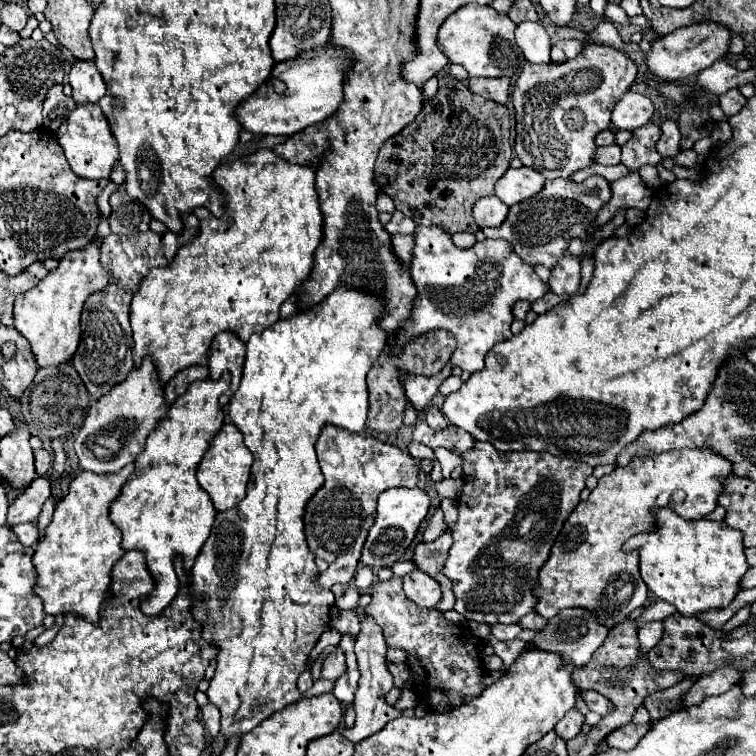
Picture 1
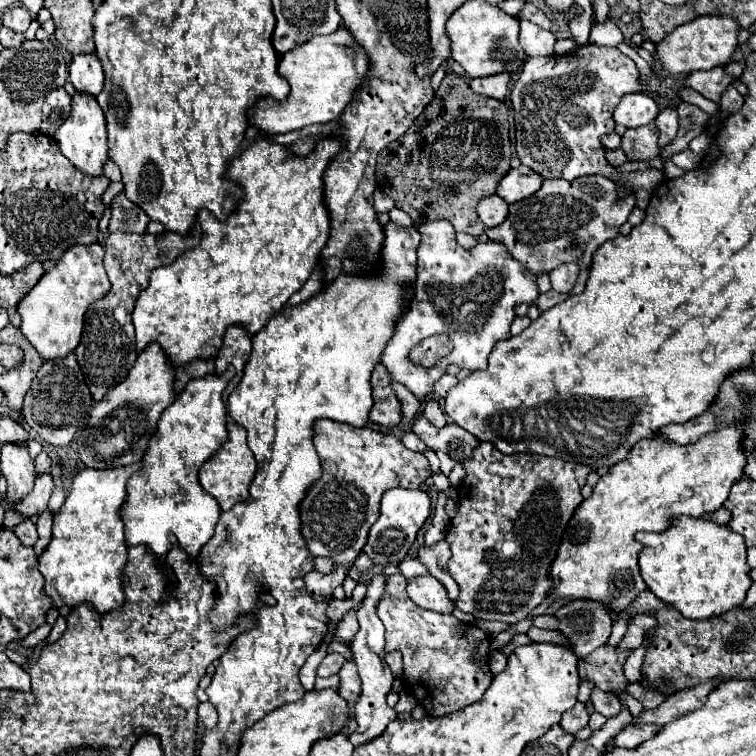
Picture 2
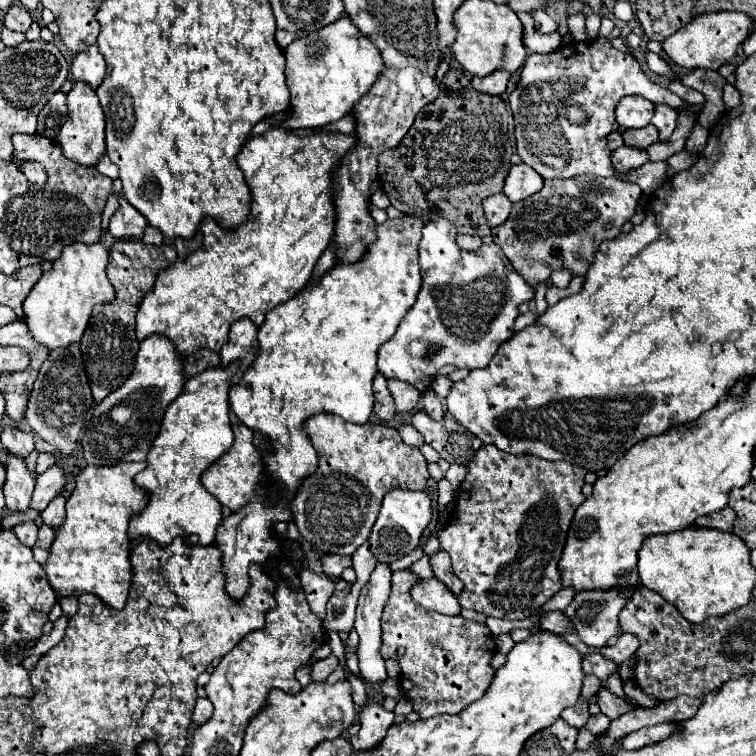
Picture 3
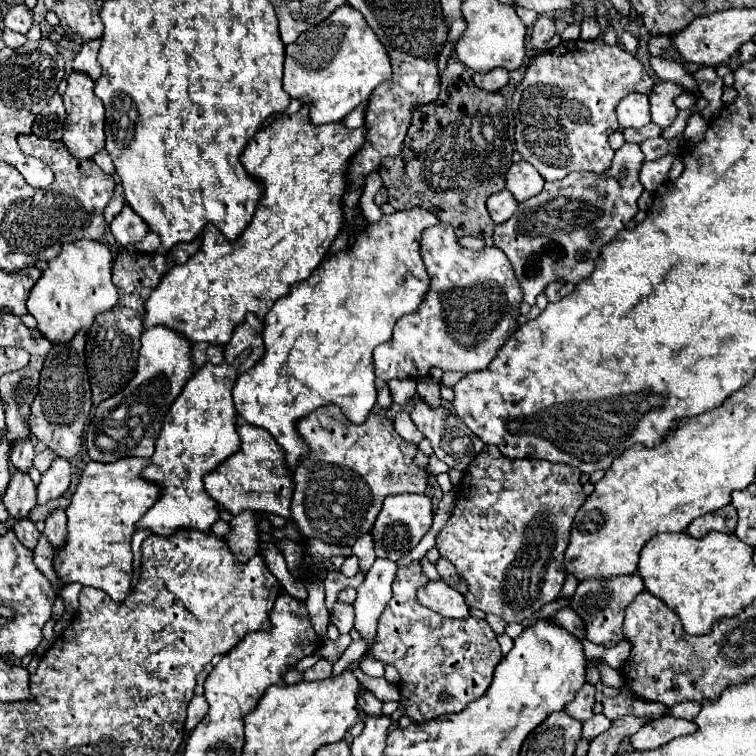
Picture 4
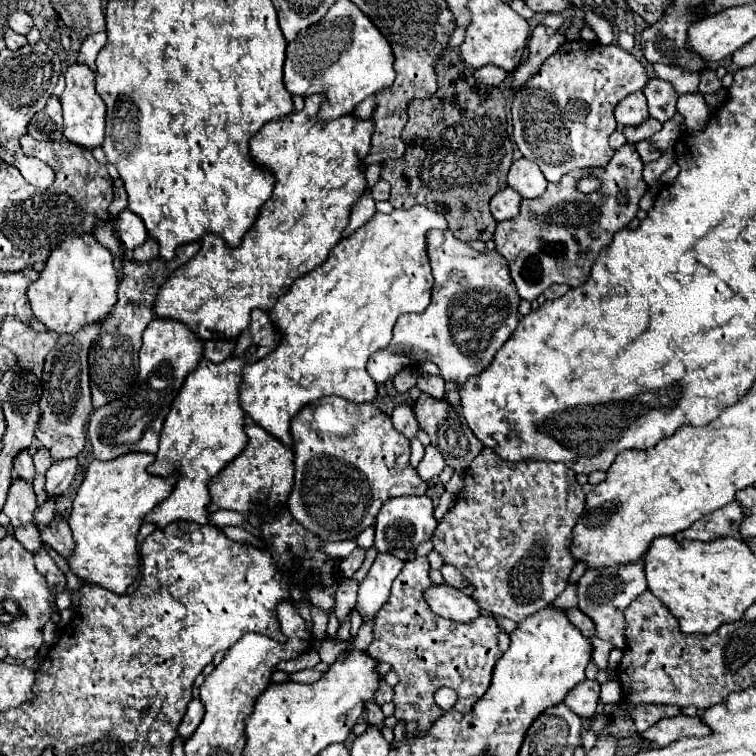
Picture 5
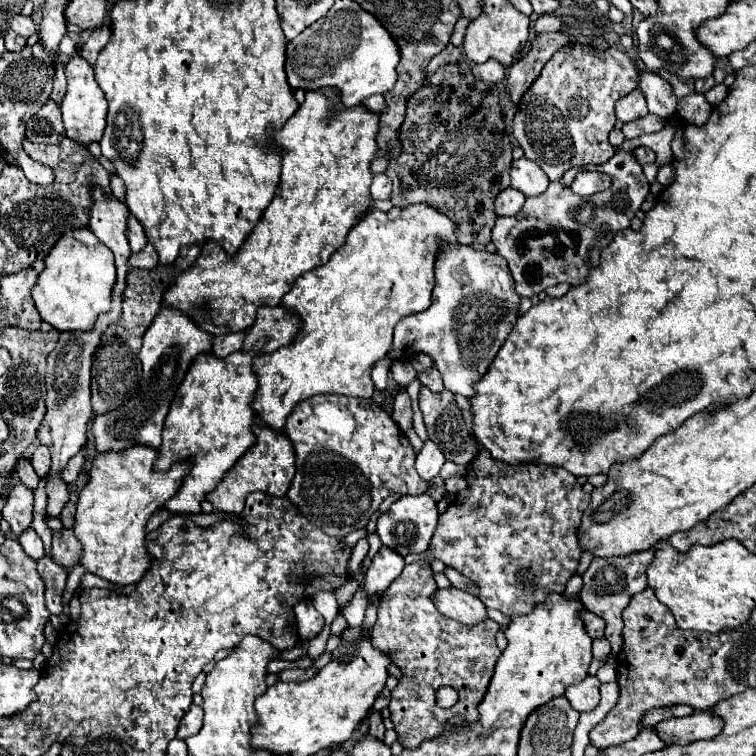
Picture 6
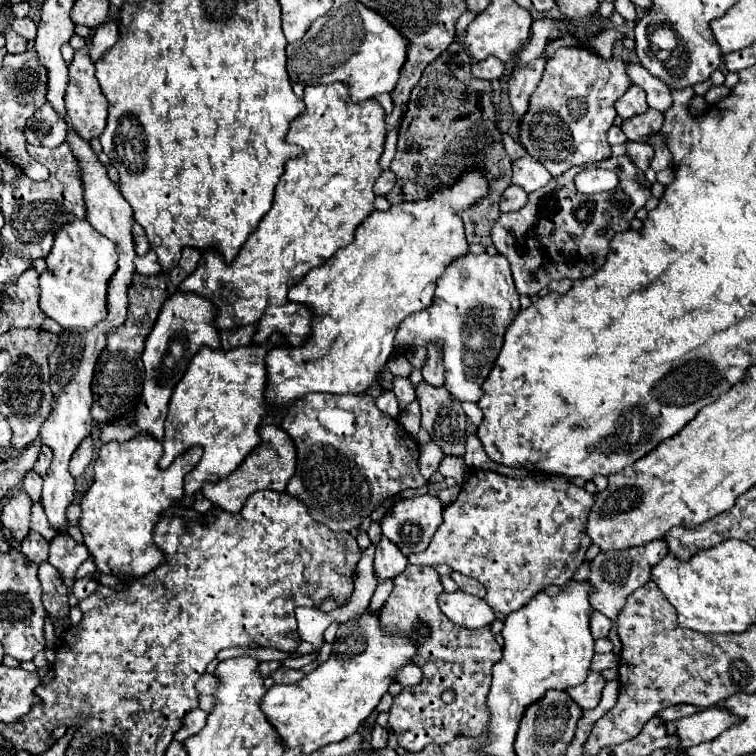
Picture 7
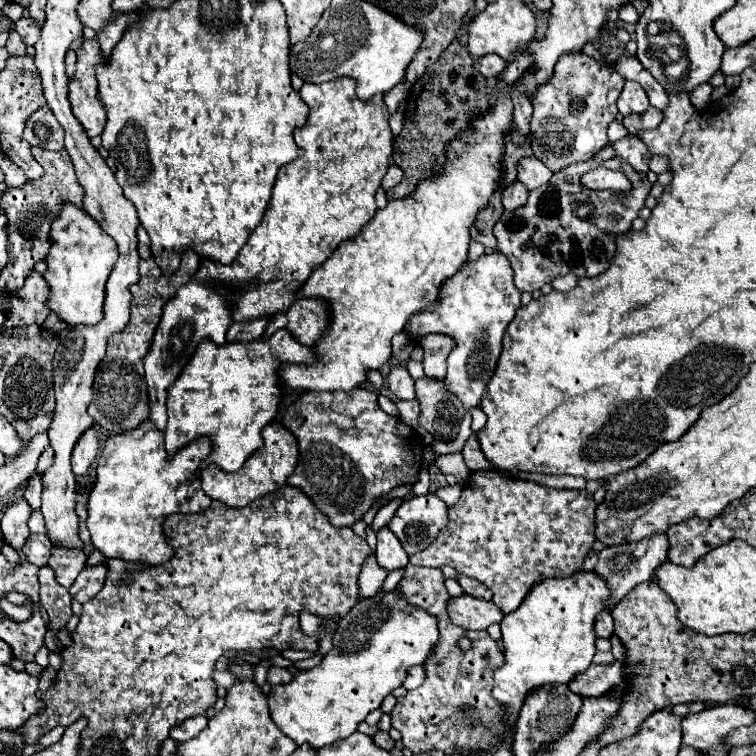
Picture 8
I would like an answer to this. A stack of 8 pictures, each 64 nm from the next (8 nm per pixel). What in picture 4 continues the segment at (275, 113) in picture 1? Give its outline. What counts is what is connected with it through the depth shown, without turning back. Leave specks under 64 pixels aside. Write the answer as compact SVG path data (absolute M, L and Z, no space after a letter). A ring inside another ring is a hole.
M348 4L336 8L328 20L300 34L296 42L286 46L284 90L290 98L310 108L308 120L312 120L312 124L340 122L360 102L366 102L378 84L390 80L390 76L392 70L384 46L360 12Z

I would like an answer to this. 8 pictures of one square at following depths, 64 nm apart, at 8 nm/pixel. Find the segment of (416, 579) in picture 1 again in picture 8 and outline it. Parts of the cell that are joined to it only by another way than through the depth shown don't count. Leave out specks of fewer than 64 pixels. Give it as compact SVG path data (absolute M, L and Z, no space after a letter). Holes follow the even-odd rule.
M468 594L450 598L446 608L450 620L466 630L486 630L490 624L500 622L504 616L492 602L472 598Z

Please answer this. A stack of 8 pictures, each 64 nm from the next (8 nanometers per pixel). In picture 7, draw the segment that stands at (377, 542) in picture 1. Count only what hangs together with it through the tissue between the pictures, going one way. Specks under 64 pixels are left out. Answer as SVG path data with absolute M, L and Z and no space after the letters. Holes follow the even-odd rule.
M424 494L424 496L398 500L390 508L390 512L382 518L380 528L382 528L382 536L388 538L392 544L396 544L400 548L400 552L408 556L412 552L424 552L428 548L440 522L442 522L442 502L436 496Z

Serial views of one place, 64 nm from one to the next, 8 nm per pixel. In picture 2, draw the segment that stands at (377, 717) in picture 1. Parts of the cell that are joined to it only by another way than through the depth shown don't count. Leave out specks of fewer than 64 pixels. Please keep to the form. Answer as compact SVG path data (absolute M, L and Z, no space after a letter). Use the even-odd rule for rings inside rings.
M378 574L372 578L372 582L368 584L368 592L366 598L362 600L362 608L356 612L358 614L358 622L360 622L360 630L352 640L352 654L354 654L354 662L358 666L358 674L362 680L362 692L358 696L358 702L354 706L354 718L358 722L358 728L348 736L348 740L354 746L360 746L364 742L370 742L372 738L380 736L384 732L384 728L388 726L388 722L396 720L396 710L390 708L386 704L386 694L392 690L392 682L394 682L394 674L388 668L388 664L384 662L384 624L378 620L376 616L376 602L380 600L380 596L384 594L384 576Z

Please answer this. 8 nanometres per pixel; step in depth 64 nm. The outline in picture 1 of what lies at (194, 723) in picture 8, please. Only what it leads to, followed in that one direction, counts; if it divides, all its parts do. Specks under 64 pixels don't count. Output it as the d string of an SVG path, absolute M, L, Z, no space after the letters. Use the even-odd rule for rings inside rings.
M206 704L202 708L202 722L206 726L206 732L216 738L220 732L220 710L214 704Z

